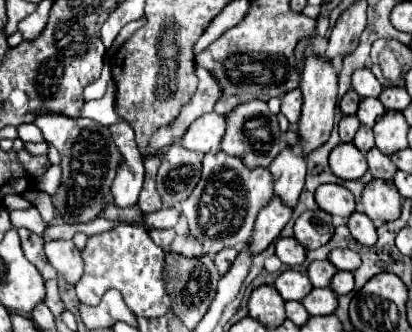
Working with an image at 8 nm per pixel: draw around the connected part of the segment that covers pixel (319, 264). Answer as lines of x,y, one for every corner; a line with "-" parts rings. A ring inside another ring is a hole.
314,260
308,266
308,278
310,278
312,286
316,286
316,288
330,286
330,280
334,274
336,274
336,268
328,260

